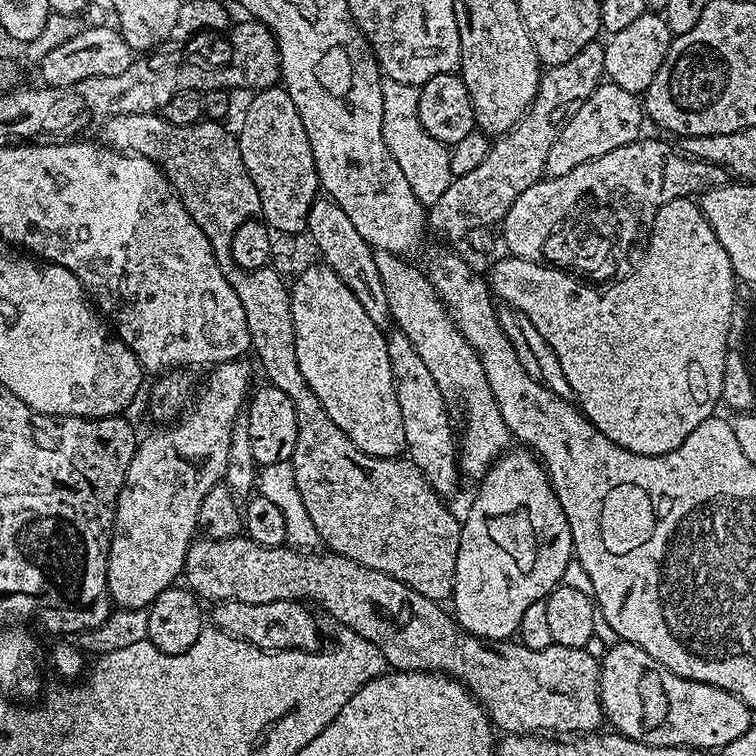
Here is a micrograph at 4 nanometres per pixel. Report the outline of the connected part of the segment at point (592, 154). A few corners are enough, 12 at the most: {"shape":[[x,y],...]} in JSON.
{"shape":[[601,82],[577,104],[544,171],[570,174],[641,139],[641,97]]}

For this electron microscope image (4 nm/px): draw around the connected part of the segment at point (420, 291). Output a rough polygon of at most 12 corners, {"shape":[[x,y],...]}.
{"shape":[[374,251],[388,315],[464,407],[458,459],[483,480],[510,433],[478,354],[427,275]]}

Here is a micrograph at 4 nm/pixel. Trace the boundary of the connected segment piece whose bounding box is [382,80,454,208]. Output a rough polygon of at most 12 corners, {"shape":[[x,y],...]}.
{"shape":[[388,80],[383,141],[420,204],[454,178],[422,126],[419,87]]}

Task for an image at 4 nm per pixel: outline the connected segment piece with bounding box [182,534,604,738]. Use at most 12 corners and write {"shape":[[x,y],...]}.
{"shape":[[196,538],[204,602],[299,600],[397,672],[464,685],[501,733],[597,731],[588,648],[481,640],[337,552]]}

